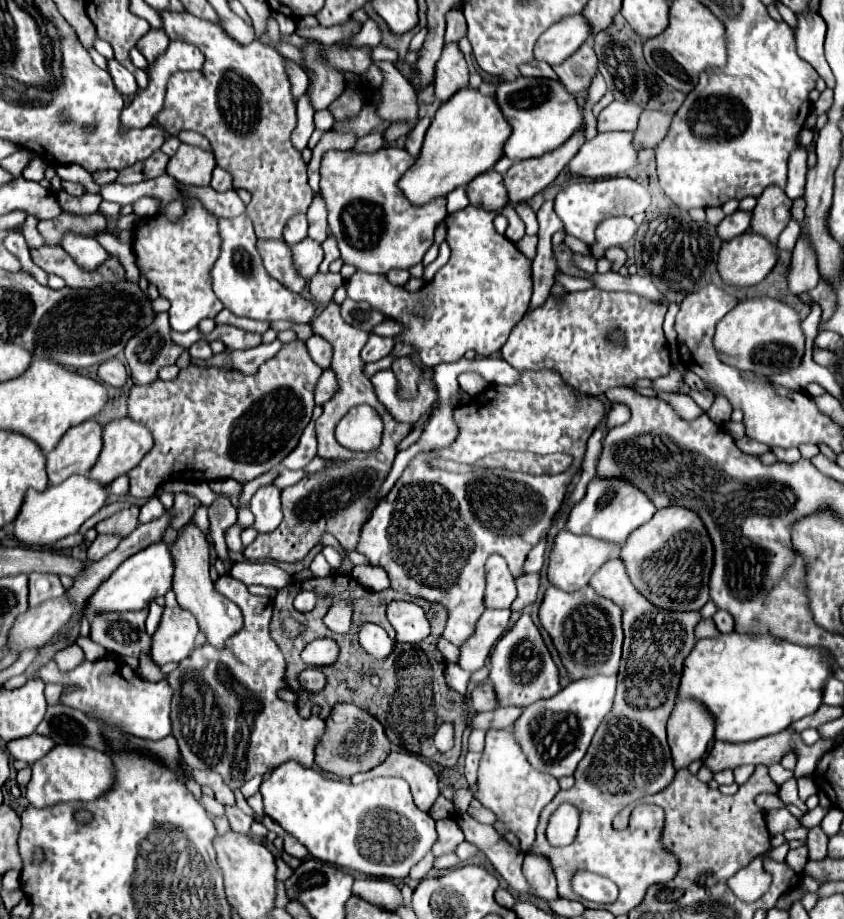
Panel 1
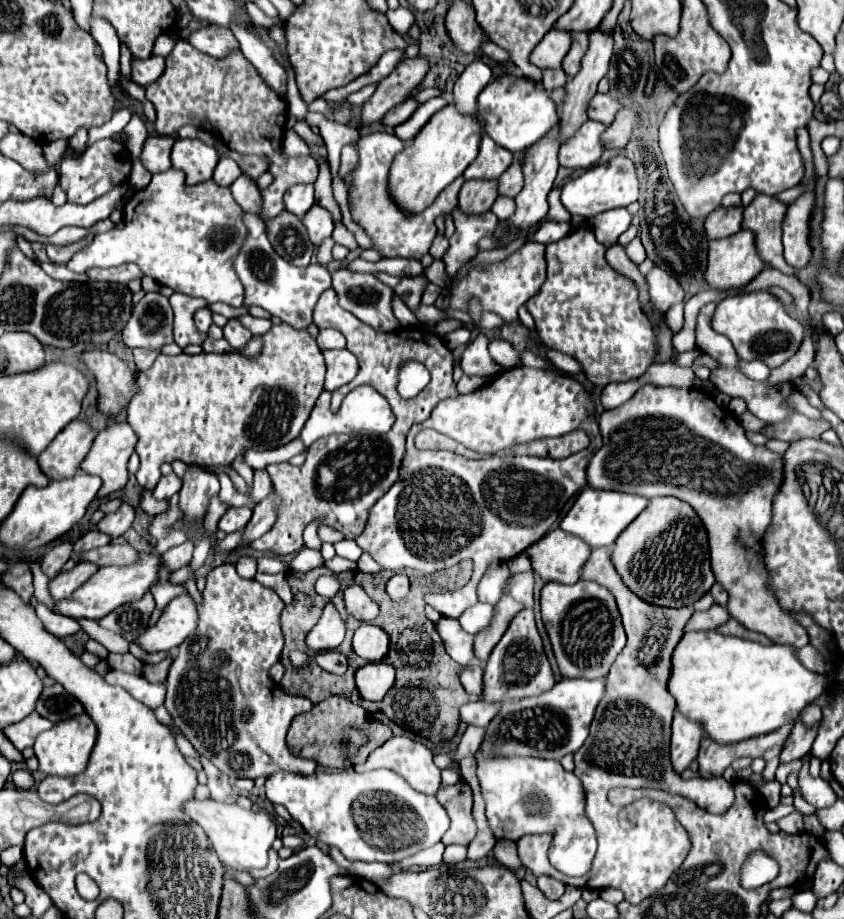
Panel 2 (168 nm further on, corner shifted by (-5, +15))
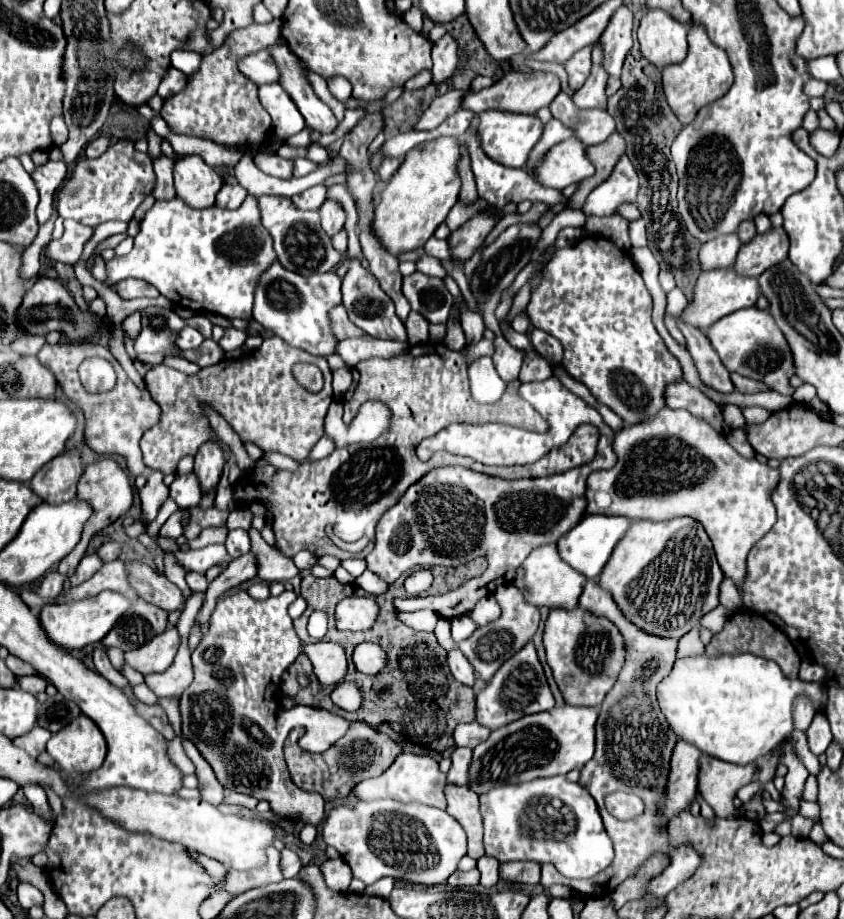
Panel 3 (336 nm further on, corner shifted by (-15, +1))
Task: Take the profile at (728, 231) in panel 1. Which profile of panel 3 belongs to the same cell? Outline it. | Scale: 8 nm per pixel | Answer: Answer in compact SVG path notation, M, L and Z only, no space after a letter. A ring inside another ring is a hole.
M737 234L719 236L715 240L701 244L699 262L701 262L703 270L717 270L717 268L733 266L737 252L739 252L739 246L741 246L741 242L739 242Z

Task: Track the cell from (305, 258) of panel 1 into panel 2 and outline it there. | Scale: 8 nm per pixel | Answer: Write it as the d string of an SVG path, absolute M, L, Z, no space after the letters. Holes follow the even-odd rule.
M313 204L313 208L303 216L303 224L305 224L305 228L309 232L309 240L313 240L315 248L325 238L329 238L331 232L333 232L333 218L331 218L331 214L325 208L317 206L317 204Z

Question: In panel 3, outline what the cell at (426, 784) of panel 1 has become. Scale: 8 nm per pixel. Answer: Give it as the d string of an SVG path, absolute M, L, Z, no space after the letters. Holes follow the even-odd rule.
M403 752L397 756L397 760L393 762L393 766L389 766L387 772L383 772L377 778L369 778L357 784L353 788L353 794L359 800L369 800L369 802L377 798L391 798L397 802L419 802L419 804L427 804L433 808L445 808L447 806L445 794L443 794L445 782L447 782L447 776L439 770L439 764L435 758Z

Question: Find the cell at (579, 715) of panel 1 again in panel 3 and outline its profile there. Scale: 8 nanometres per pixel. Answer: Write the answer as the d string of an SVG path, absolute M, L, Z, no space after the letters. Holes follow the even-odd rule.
M563 704L547 712L523 716L499 730L473 748L469 764L469 788L485 794L491 788L529 782L533 778L547 778L567 774L573 768L585 766L595 750L595 720L597 708L577 708Z

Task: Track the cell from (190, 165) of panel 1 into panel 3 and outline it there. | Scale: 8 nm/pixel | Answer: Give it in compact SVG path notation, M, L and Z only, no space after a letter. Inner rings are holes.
M183 156L175 162L177 198L183 198L187 206L197 210L211 208L221 186L223 178L199 156Z

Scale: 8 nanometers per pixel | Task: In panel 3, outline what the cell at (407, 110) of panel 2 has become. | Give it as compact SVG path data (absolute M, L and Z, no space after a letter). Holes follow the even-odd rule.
M447 90L445 94L437 96L431 102L431 106L423 112L423 116L417 122L415 130L433 130L433 128L437 128L447 116L461 110L461 102L463 102L467 92L469 90Z

